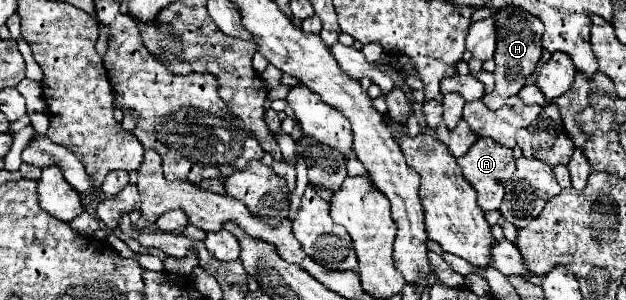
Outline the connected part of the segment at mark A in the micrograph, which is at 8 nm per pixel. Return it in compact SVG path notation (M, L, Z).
M479 137L473 147L457 159L457 165L463 171L463 177L473 185L473 189L477 191L477 203L483 211L493 211L501 205L503 193L505 193L505 183L511 179L511 175L515 173L515 159L513 159L513 151L495 143L491 137Z

